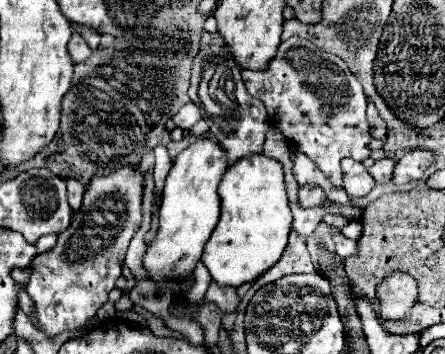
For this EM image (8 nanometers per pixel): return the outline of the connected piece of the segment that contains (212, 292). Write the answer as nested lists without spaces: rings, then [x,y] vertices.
[[[213,282],[209,284],[205,298],[209,302],[215,302],[221,308],[221,312],[235,312],[235,308],[239,304],[235,288],[225,288],[225,286],[219,286],[219,284],[213,284]]]

